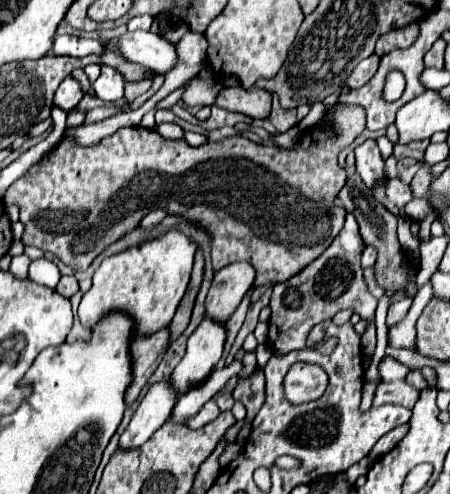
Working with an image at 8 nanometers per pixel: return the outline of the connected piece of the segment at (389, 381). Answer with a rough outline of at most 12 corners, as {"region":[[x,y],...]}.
{"region":[[386,356],[373,403],[411,409],[419,389],[405,381],[409,368]]}

